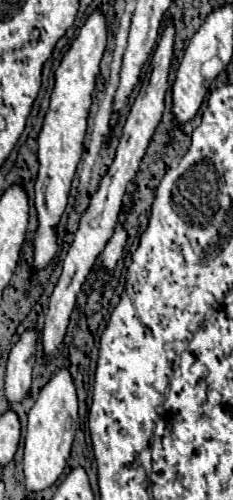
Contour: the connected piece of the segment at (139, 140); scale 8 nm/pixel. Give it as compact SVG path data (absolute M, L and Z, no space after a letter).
M167 23L167 29L165 33L159 37L159 43L155 47L155 53L151 57L151 65L149 65L149 73L147 73L147 79L143 81L141 85L141 91L139 95L135 97L135 103L131 107L131 113L125 121L125 127L123 127L123 137L119 141L119 147L117 147L117 153L115 153L115 159L107 171L107 175L103 177L97 193L91 197L91 205L89 209L83 213L81 217L81 225L75 233L75 239L71 243L71 249L63 261L63 273L61 273L61 279L59 283L55 285L55 291L49 299L49 311L45 315L45 327L43 327L43 335L41 335L41 343L43 343L43 357L49 359L49 355L57 353L61 343L63 343L63 337L65 337L65 329L67 329L67 323L69 323L69 317L75 309L75 301L77 301L77 295L87 279L87 275L93 271L95 263L97 263L97 257L99 253L103 251L107 239L111 237L117 221L119 221L119 211L121 211L121 205L123 205L123 195L125 195L125 187L127 183L135 177L135 173L139 171L139 163L151 143L151 137L161 121L161 115L163 115L163 109L165 109L165 93L169 89L169 83L167 83L167 77L169 77L169 67L171 67L171 57L173 57L173 25Z

